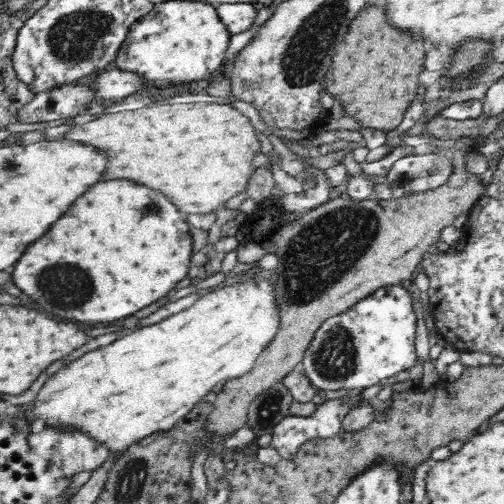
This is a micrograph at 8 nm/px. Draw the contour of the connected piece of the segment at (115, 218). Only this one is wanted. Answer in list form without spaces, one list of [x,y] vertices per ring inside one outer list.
[[[104,180],[78,198],[48,234],[26,249],[10,272],[14,286],[40,306],[40,310],[46,310],[46,314],[80,322],[108,322],[130,316],[174,290],[176,284],[188,276],[192,248],[194,240],[190,236],[190,224],[160,190],[150,190],[130,180]]]

